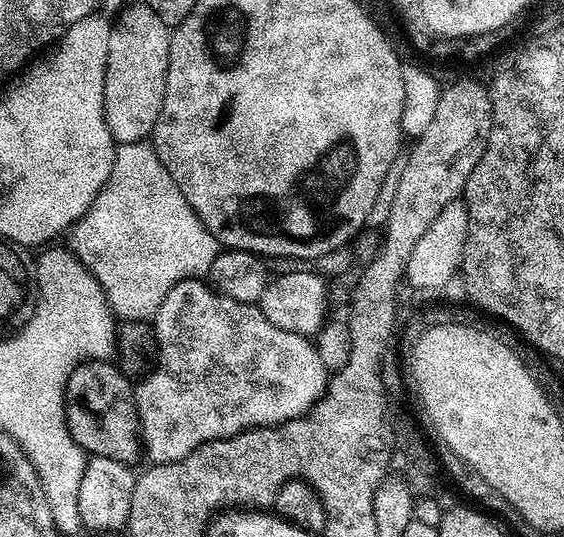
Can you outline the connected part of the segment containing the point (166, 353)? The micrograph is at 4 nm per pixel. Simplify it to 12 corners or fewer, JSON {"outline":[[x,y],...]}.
{"outline":[[204,278],[151,320],[135,419],[154,464],[309,412],[306,336]]}

